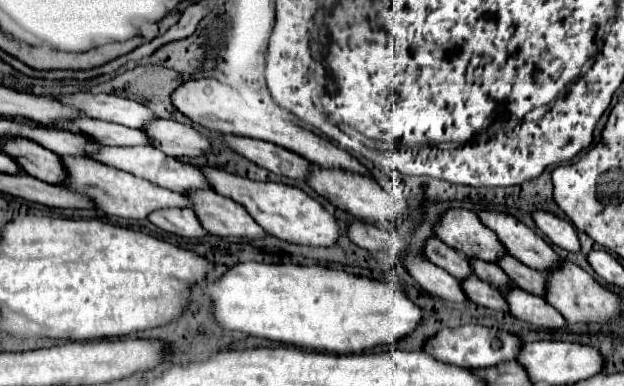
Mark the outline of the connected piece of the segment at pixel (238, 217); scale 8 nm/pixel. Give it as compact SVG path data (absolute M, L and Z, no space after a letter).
M205 190L203 194L191 194L191 202L195 202L195 214L203 222L203 228L215 236L235 236L235 238L251 238L261 240L267 232L251 218L245 206L239 206L231 198L225 198L213 190Z

